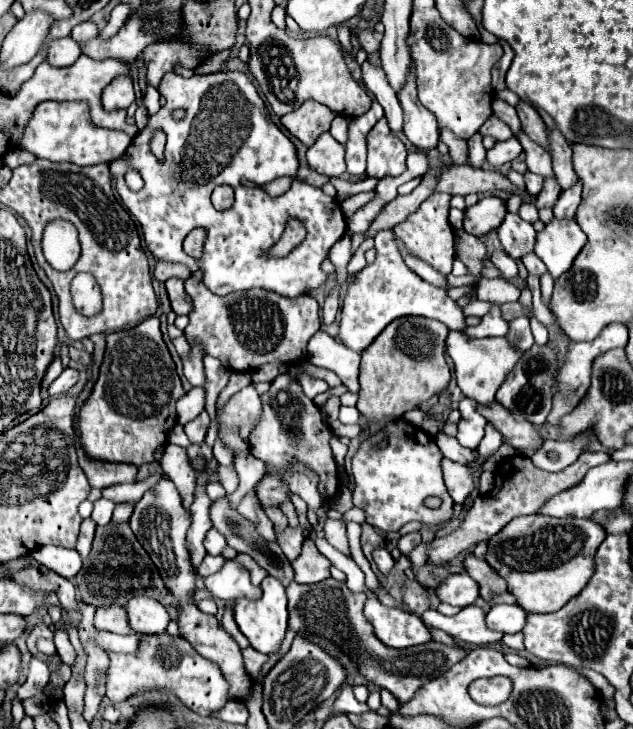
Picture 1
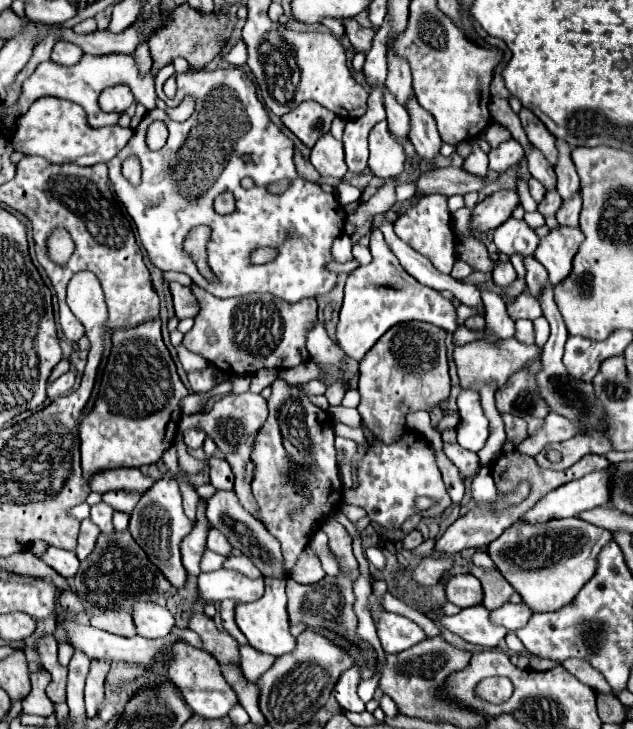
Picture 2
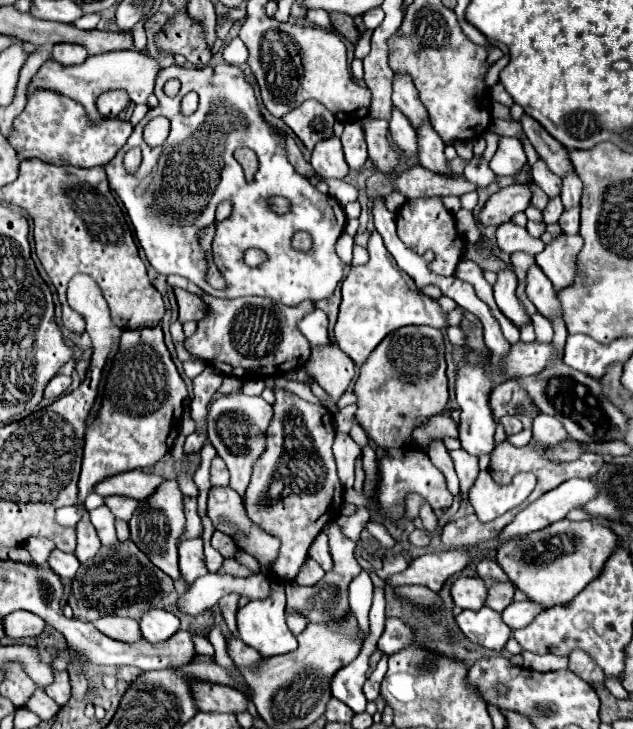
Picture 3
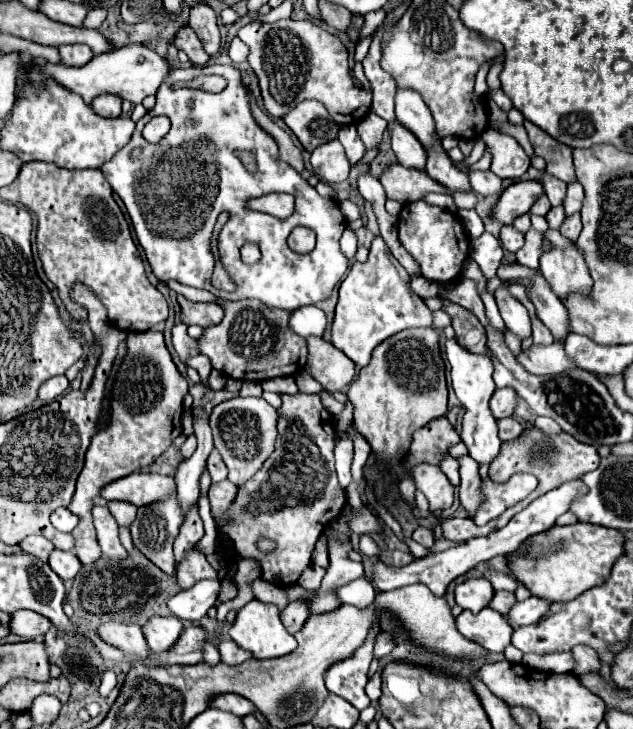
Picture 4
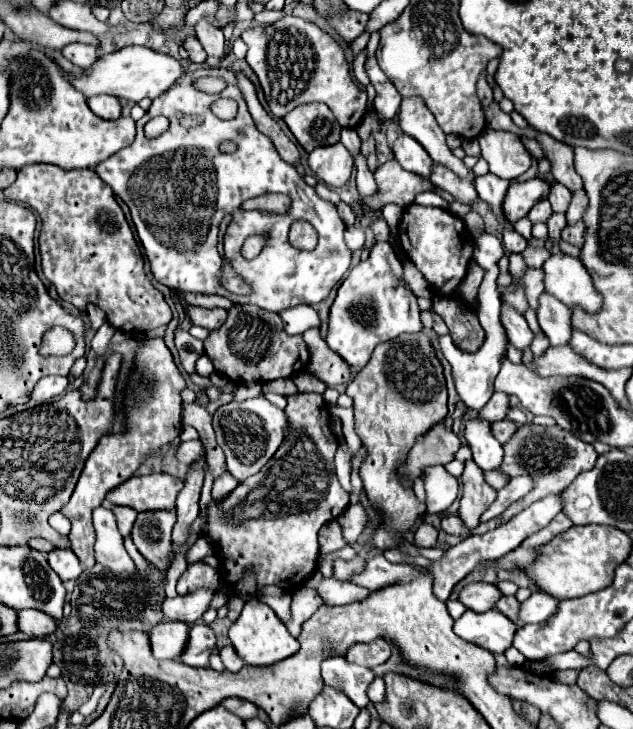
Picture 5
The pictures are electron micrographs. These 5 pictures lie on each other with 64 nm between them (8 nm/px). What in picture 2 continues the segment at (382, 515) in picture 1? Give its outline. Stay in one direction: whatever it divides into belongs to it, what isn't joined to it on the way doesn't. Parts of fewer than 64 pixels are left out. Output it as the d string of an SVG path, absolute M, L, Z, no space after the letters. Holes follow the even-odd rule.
M416 432L404 434L402 440L390 446L382 442L370 446L366 456L358 464L358 480L360 480L358 488L344 490L344 503L364 508L370 520L384 528L400 528L402 522L410 514L414 514L414 498L418 496L430 496L436 502L432 508L422 512L424 518L436 518L452 504L448 490L442 482L440 470L436 466L432 448Z

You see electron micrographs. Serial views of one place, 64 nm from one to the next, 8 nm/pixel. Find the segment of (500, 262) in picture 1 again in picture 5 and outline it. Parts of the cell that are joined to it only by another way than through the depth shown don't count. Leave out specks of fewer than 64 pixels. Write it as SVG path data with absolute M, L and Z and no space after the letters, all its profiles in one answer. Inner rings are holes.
M502 306L502 324L506 328L506 336L508 336L510 344L514 344L520 352L530 348L534 334L530 332L524 316L520 316L516 310L512 310L508 306Z

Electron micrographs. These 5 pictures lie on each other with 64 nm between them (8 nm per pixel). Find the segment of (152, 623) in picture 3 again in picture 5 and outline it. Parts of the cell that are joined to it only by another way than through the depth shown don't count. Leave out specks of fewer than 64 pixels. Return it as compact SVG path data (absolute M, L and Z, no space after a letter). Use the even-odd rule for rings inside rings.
M160 622L150 630L150 646L160 660L180 660L188 644L190 626L184 622Z

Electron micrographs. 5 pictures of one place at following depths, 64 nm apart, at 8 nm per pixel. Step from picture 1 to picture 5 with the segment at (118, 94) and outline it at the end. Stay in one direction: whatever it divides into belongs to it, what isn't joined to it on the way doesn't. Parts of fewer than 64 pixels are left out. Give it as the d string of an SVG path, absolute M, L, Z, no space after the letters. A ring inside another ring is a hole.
M100 94L100 96L88 98L88 106L96 116L100 116L104 120L118 120L120 112L122 112L122 106L120 106L118 98L116 96L108 96L108 94Z

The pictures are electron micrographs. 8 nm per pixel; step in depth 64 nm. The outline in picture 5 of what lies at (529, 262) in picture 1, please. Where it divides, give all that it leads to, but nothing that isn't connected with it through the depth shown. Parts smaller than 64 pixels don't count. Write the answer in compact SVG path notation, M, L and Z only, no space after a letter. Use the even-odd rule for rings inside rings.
M544 292L540 296L538 324L548 336L550 346L566 346L572 338L572 312L554 296Z

